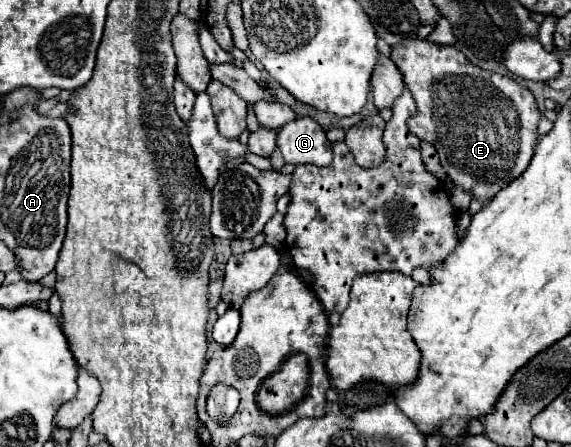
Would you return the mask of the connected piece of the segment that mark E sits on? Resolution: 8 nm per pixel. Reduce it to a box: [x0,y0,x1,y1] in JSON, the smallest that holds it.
[391,38,539,202]

